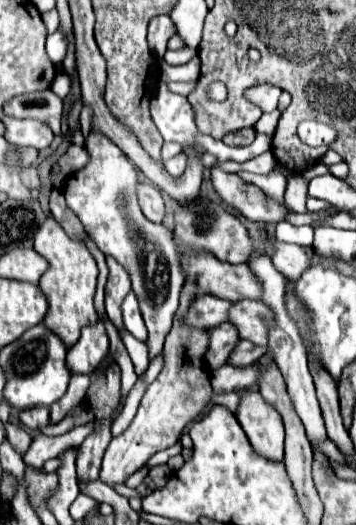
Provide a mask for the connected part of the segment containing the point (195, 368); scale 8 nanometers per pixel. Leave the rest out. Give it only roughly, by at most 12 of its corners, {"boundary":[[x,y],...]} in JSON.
{"boundary":[[186,281],[162,351],[164,367],[130,427],[104,453],[100,481],[124,483],[178,443],[212,395],[208,329],[186,311]]}

